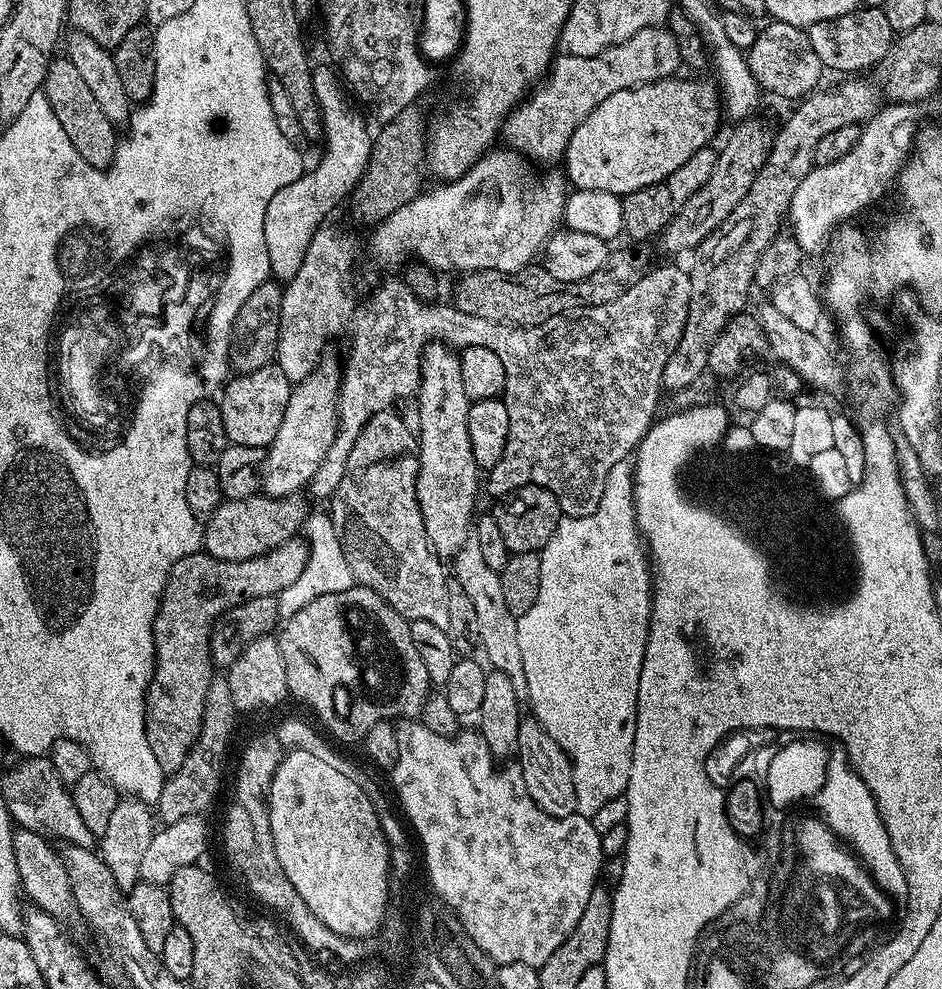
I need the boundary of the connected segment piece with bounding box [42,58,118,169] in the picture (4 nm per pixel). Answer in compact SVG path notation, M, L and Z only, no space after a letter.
M67 58L53 59L48 65L42 91L44 97L50 102L54 114L58 114L66 134L72 139L72 145L84 154L85 160L95 164L97 168L107 169L116 156L118 128L110 118L102 114L102 106L98 106L82 74L78 74L78 69L74 67L74 62L70 62Z

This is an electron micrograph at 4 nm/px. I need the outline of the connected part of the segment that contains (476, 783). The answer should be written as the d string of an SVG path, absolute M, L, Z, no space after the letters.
M405 718L396 724L396 733L398 734L398 762L391 768L390 776L392 776L393 786L396 787L396 796L404 807L403 815L414 836L416 831L416 836L420 839L420 848L424 851L424 864L428 867L428 880L432 883L433 890L437 892L433 893L462 922L466 934L470 934L473 942L497 965L522 962L537 970L543 968L546 958L550 958L550 954L554 954L554 950L558 950L558 946L562 946L562 942L566 942L566 938L572 936L574 926L578 926L582 918L582 910L586 910L586 902L590 899L590 894L598 887L599 880L596 879L600 876L600 863L606 859L605 850L600 844L601 834L587 816L579 814L551 816L542 811L532 801L519 767L496 768L497 761L479 731L461 730L455 736L439 736L424 723Z

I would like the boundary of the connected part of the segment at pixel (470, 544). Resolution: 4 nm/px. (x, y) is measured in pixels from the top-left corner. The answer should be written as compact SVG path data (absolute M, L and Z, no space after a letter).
M474 540L465 541L463 547L452 558L454 563L453 575L477 611L480 648L486 652L487 663L497 672L502 672L514 683L514 694L520 701L528 699L528 687L526 686L526 674L522 670L522 653L519 652L517 617L506 606L505 595L502 594L502 584L498 572L492 570L484 562L481 547Z

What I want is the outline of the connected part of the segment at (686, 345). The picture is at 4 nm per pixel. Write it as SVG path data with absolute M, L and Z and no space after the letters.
M844 78L837 88L825 87L823 90L817 90L811 96L804 97L795 105L796 108L789 116L788 121L775 131L772 140L772 149L768 151L766 162L761 166L758 178L754 178L754 186L746 190L746 198L734 206L734 214L722 222L720 228L715 228L705 240L698 245L691 253L692 268L687 269L690 278L690 310L686 314L686 326L682 330L682 338L670 354L666 362L664 371L663 387L668 390L677 390L691 388L697 383L700 375L705 375L708 359L710 358L710 346L724 332L724 327L735 320L737 316L745 311L744 303L748 300L748 291L754 288L756 278L756 267L758 258L781 235L780 227L785 227L788 207L794 198L794 190L802 183L802 178L810 174L816 158L816 147L826 134L831 134L833 130L839 130L841 126L850 126L851 124L863 125L872 116L875 116L882 107L882 88L875 79L864 80L868 78Z

